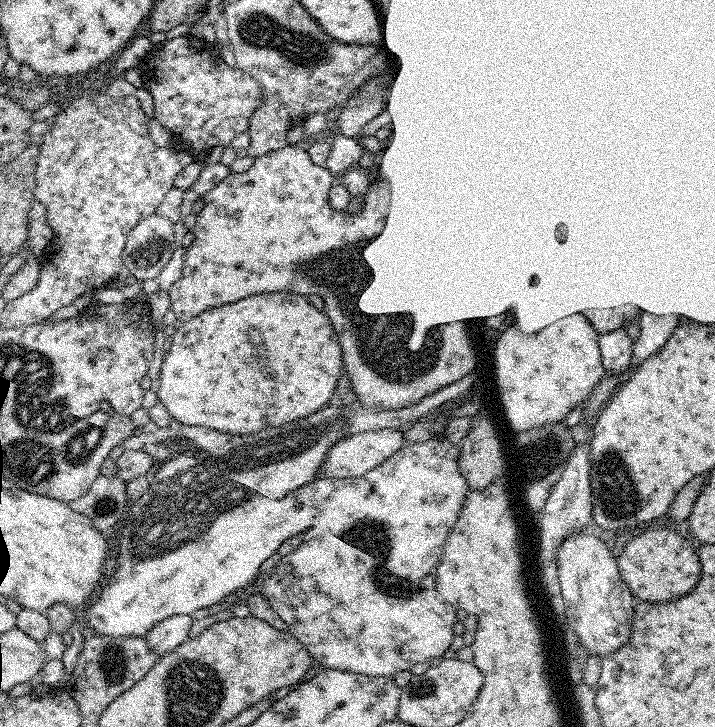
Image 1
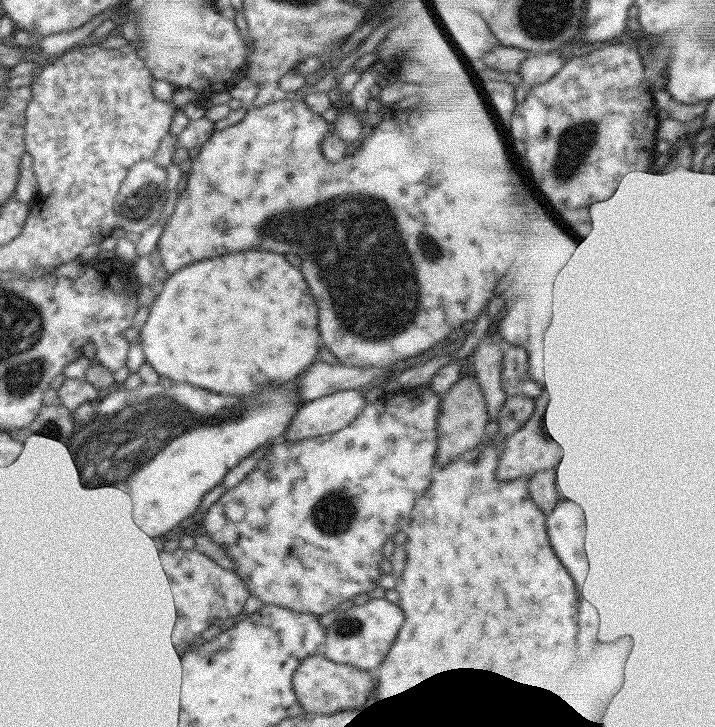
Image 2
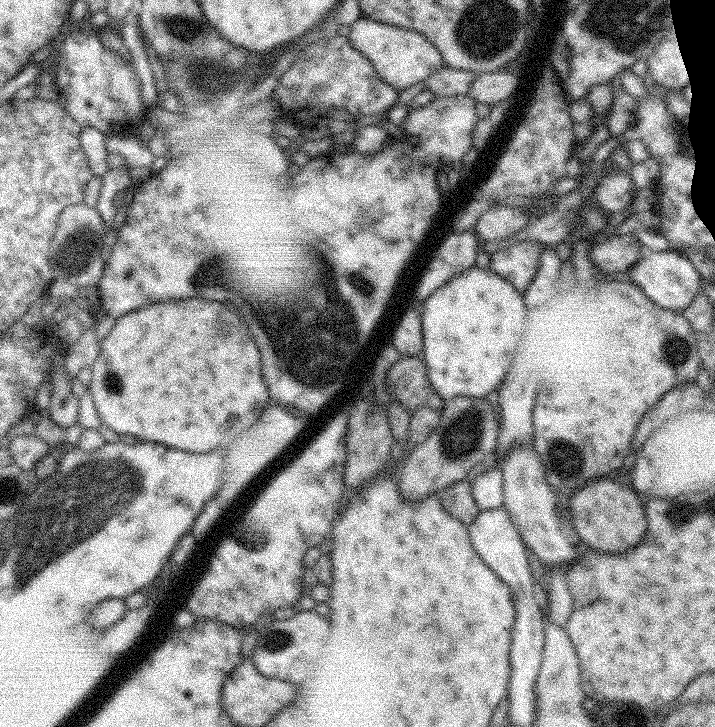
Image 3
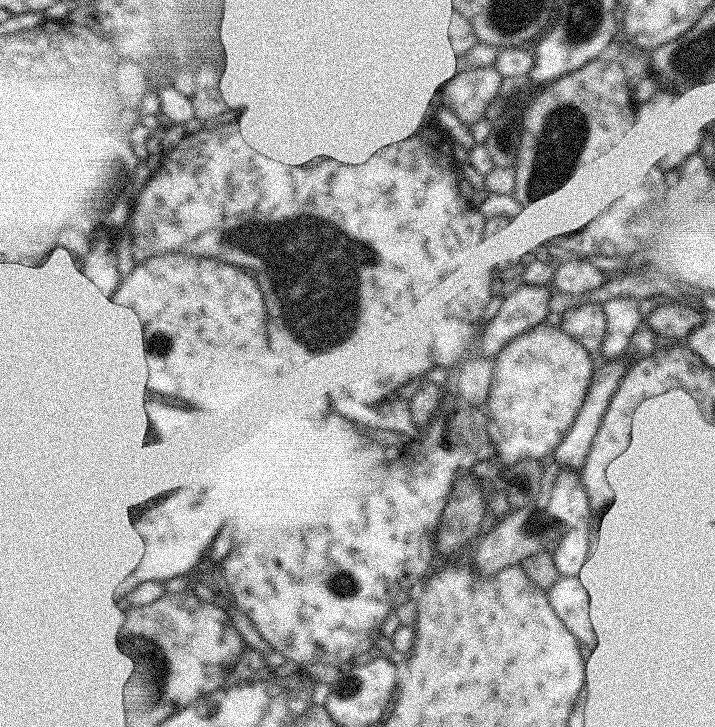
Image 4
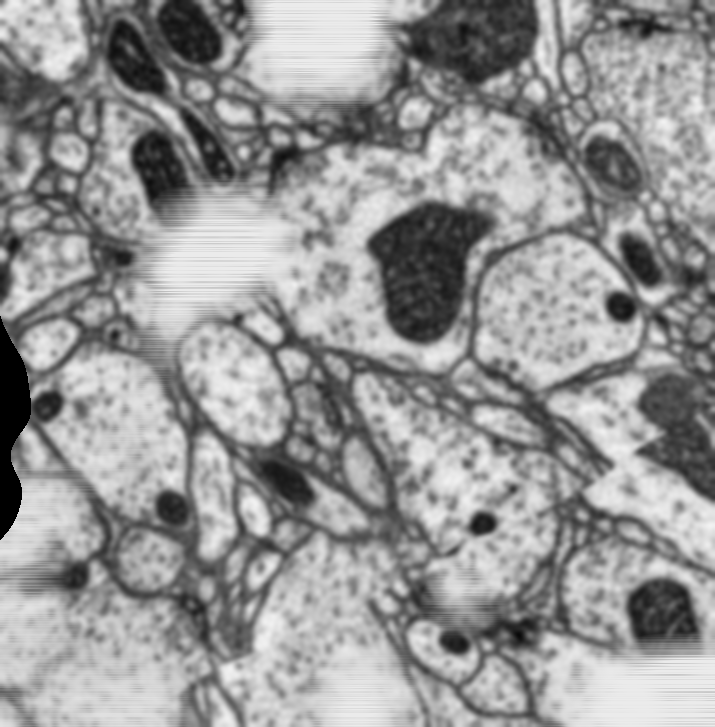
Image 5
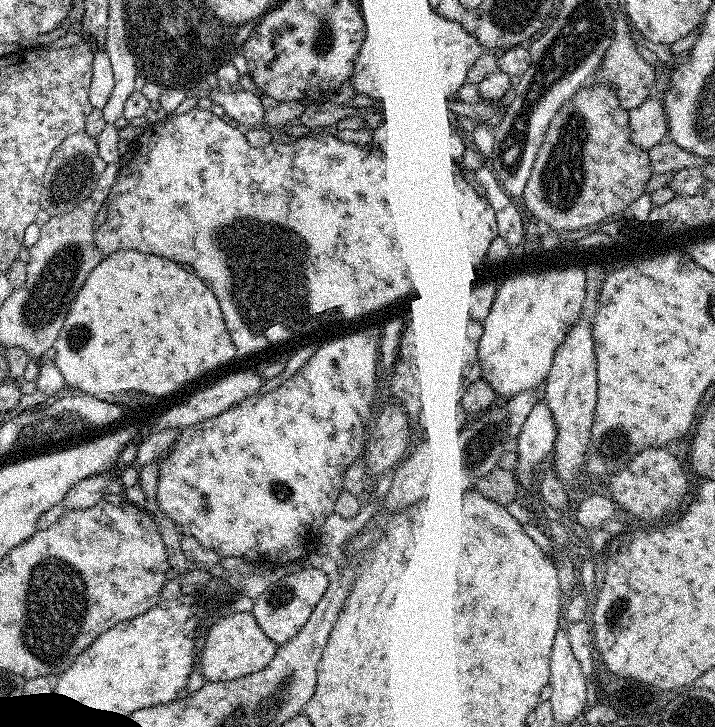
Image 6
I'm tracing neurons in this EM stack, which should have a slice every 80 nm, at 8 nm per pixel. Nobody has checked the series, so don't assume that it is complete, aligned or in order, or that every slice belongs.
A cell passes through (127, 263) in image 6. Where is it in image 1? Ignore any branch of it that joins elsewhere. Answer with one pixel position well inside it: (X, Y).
(262, 362)

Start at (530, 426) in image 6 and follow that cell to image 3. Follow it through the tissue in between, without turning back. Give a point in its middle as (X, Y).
(487, 491)

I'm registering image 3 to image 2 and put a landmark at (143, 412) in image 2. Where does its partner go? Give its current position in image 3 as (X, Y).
(103, 468)

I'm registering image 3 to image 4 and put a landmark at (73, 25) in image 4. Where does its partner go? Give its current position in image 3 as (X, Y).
(41, 104)

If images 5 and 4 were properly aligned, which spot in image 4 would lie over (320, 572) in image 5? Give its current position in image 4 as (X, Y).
(509, 615)

